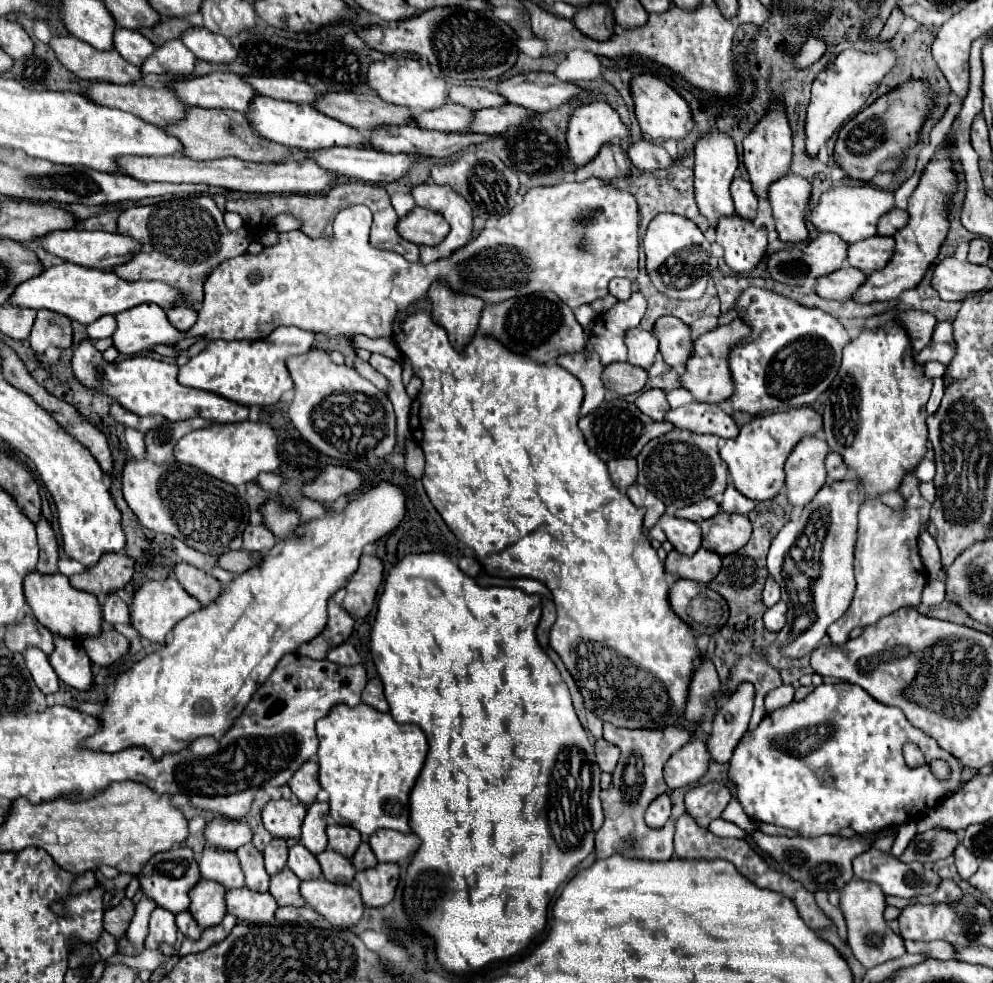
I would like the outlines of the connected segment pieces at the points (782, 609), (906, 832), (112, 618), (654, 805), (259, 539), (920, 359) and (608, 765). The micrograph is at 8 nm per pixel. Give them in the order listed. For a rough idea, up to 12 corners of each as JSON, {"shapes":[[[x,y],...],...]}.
{"shapes":[[[778,601],[764,613],[764,625],[780,631],[786,623],[786,603]],[[900,827],[892,855],[900,857],[914,837],[914,827]],[[116,593],[102,605],[104,621],[130,625],[130,607]],[[658,795],[646,811],[646,823],[658,829],[672,811],[670,795]],[[248,525],[244,549],[272,549],[276,537],[264,525]],[[936,323],[932,341],[914,355],[916,363],[954,357],[954,339],[950,323]],[[598,739],[596,757],[604,773],[612,773],[620,759],[616,745]]]}

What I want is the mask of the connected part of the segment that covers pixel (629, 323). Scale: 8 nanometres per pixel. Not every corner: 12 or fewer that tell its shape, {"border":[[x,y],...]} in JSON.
{"border":[[632,293],[598,315],[588,351],[602,365],[626,361],[624,335],[646,311],[642,293]]}

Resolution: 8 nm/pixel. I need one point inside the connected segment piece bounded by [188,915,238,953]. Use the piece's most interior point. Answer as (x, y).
(216, 934)

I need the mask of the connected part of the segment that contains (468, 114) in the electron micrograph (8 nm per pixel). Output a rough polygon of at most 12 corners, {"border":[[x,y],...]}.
{"border":[[458,103],[424,111],[414,123],[424,129],[466,133],[474,111]]}

